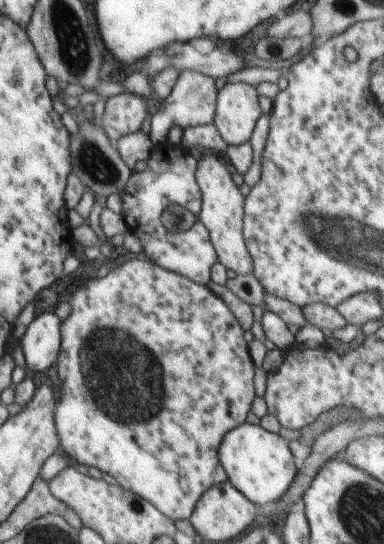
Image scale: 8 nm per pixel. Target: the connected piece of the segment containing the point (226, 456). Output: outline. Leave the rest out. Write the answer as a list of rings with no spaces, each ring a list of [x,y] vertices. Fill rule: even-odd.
[[[248,422],[226,432],[217,448],[217,457],[227,474],[227,480],[248,500],[260,506],[284,498],[295,479],[297,467],[291,453],[294,444],[280,437],[278,433],[268,432],[260,425]]]

